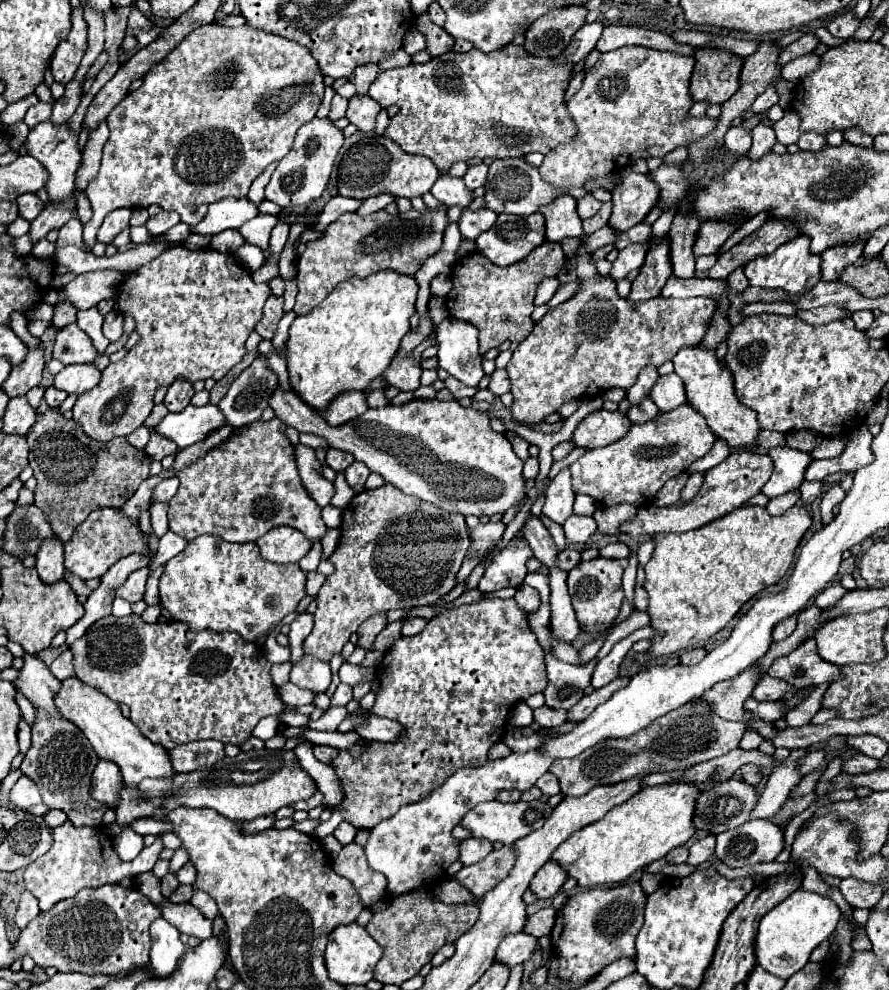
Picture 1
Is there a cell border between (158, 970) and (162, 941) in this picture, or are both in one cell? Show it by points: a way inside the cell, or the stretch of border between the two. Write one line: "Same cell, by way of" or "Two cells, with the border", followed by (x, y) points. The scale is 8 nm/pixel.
Same cell, by way of (165, 956)

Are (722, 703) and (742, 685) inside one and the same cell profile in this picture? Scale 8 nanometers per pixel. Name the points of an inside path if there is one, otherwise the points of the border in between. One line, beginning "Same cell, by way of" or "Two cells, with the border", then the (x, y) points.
Same cell, by way of (733, 695)

